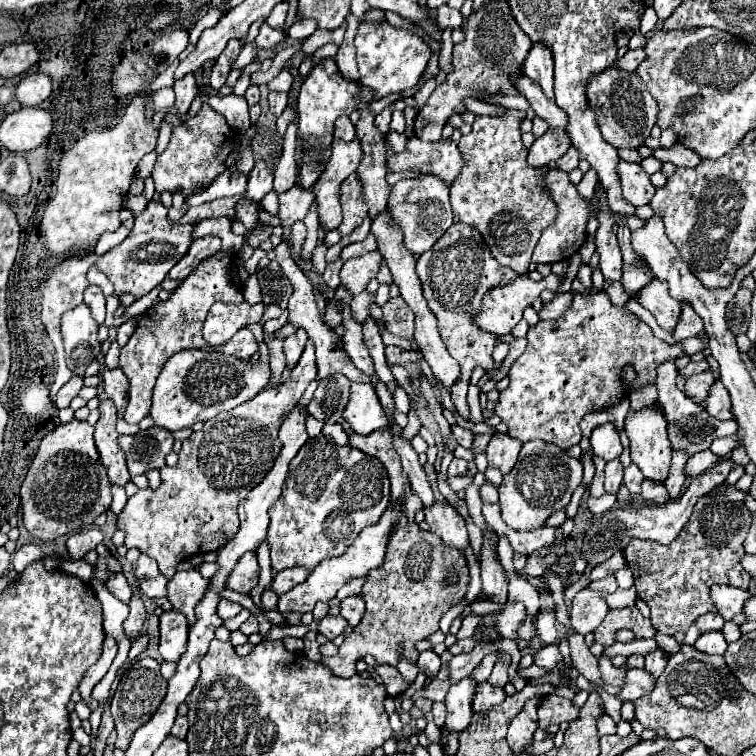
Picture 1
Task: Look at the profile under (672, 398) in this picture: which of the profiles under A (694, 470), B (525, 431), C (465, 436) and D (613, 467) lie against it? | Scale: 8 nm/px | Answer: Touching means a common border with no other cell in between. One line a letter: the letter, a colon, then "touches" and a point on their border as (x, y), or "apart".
A: touches (699, 451)
B: touches (659, 366)
C: apart
D: apart

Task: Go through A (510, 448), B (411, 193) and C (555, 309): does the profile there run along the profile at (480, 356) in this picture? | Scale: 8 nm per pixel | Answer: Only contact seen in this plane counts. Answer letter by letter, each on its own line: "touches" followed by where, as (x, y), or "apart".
A: apart
B: touches (439, 239)
C: apart

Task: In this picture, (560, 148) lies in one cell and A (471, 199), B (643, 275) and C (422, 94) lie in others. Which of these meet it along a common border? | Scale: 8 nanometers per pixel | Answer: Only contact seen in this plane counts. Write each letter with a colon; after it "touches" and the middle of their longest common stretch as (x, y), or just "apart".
A: touches (530, 164)
B: apart
C: apart

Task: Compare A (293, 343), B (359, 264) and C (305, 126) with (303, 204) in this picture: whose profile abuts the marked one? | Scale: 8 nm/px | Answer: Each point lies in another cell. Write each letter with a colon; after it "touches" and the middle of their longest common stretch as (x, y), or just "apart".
A: apart
B: apart
C: touches (303, 188)

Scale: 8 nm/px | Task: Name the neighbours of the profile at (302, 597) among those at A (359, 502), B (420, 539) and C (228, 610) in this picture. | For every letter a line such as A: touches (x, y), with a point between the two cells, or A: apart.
A: touches (355, 539)
B: touches (386, 543)
C: apart

